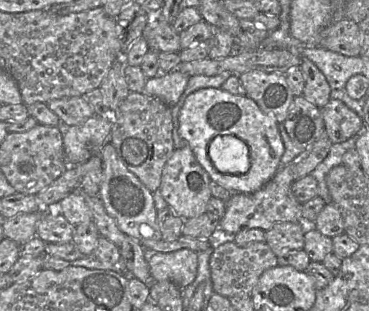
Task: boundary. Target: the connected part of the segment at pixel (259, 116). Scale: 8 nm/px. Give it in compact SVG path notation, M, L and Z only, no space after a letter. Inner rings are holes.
M202 88L191 93L185 100L179 113L179 135L188 142L197 161L215 181L232 193L253 193L268 183L280 168L280 160L284 153L284 144L278 129L278 123L265 114L254 100L247 95L233 95L222 88ZM232 135L243 140L249 148L250 165L246 173L240 175L219 172L208 156L208 145L216 136Z

